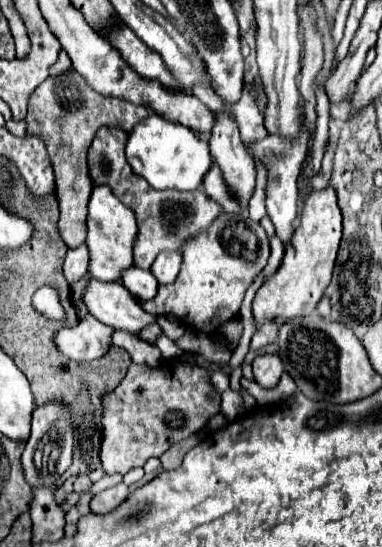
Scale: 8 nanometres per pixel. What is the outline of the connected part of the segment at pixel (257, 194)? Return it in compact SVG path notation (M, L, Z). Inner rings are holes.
M256 161L256 169L262 173L258 173L256 191L254 191L254 197L250 199L248 213L252 221L260 221L266 215L266 165L262 161Z

